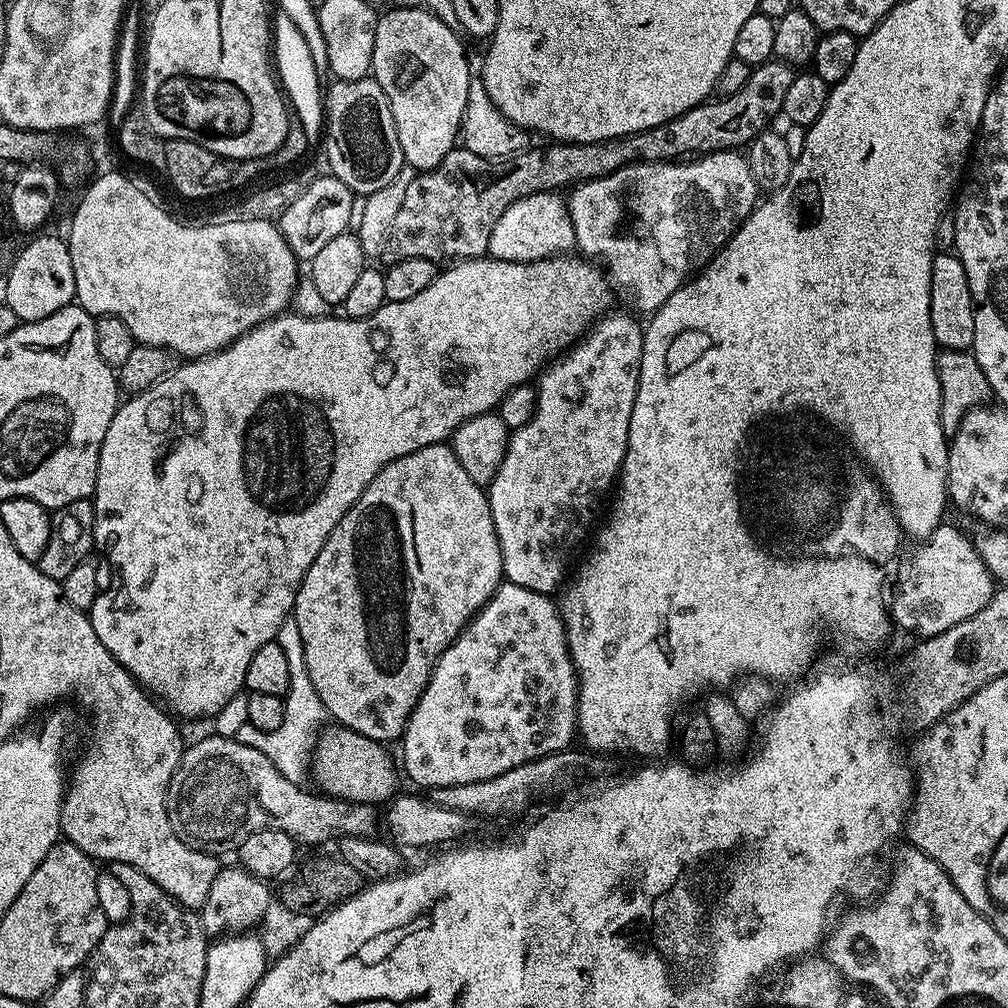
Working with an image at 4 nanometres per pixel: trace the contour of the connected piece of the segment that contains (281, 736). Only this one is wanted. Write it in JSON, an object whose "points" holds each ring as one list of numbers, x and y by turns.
{"points":[[305,690,297,696,289,695,284,700,284,717,282,726,278,726,278,730,267,732,245,724,239,727,234,738,242,746,254,746,254,750,262,750,262,754,266,754,266,758,270,758,270,762,274,762,276,769,286,778,290,778,290,782,303,785,304,775,308,776,310,772,318,733,326,724,324,720,326,721,326,713,322,706,322,698,318,698,311,690]]}

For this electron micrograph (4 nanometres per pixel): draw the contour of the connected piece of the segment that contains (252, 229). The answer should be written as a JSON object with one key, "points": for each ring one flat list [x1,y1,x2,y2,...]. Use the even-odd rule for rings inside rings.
{"points":[[104,172,100,177,98,176,83,189,83,191,85,190,84,197,81,198,76,212,71,213,72,229,67,241,70,250,70,262,74,266,76,300,80,307,85,308,91,316,94,318,97,316,122,318,122,322,126,322,126,326,130,326,130,334,134,334,137,344,169,348,181,358,199,358,210,356,213,352,221,352,226,345,233,344,237,338,244,336,250,329,256,328,259,324,271,320,273,316,281,315,291,305,292,293,295,292,298,283,298,275,296,276,298,261,290,250,286,238,280,233,279,227,273,221,234,220,218,225,190,226,183,219,175,220,166,209,159,208,130,177,123,176,120,172]]}

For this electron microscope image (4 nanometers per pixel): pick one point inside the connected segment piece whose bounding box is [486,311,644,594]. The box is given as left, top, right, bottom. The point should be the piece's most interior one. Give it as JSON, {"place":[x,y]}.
{"place":[558,469]}

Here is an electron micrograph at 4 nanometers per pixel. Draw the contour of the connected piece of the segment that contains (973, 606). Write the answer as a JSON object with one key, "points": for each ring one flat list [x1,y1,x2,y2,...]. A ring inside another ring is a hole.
{"points":[[948,522,941,523,934,539,928,540,924,552,920,550,914,554,910,564,905,564,900,569,899,580,898,594,894,602,896,625,900,630,904,629,916,634,916,637,921,639,937,636,948,630,950,626,956,626,973,617,986,606,996,589,996,582,986,570,985,563,973,546,971,537,967,533,962,534,956,527,948,525]]}

